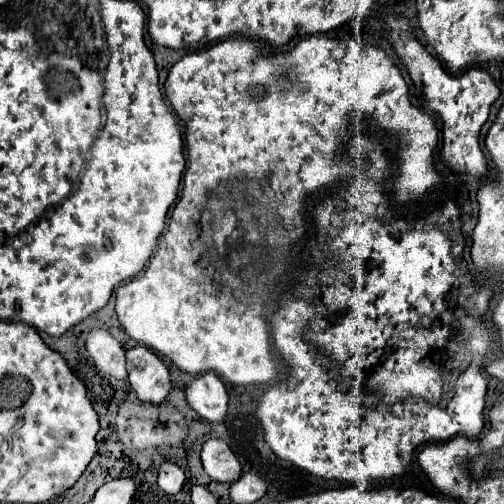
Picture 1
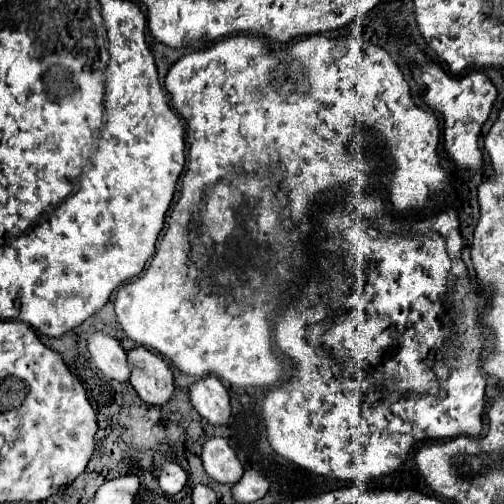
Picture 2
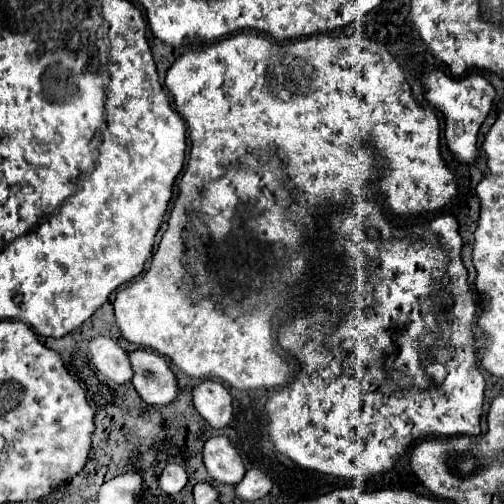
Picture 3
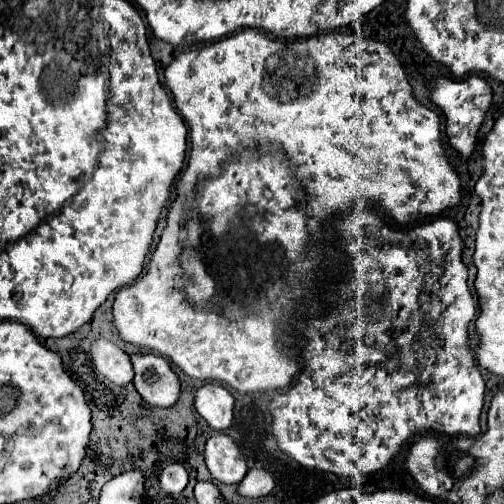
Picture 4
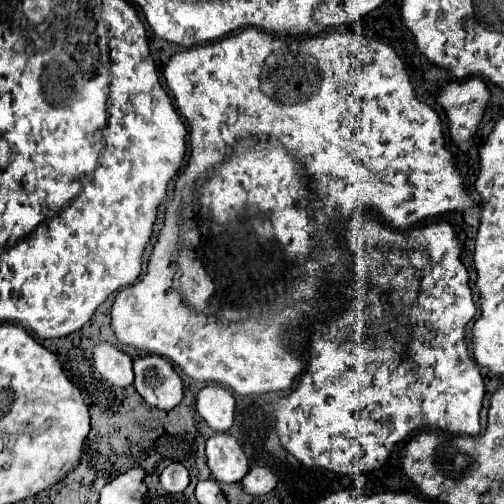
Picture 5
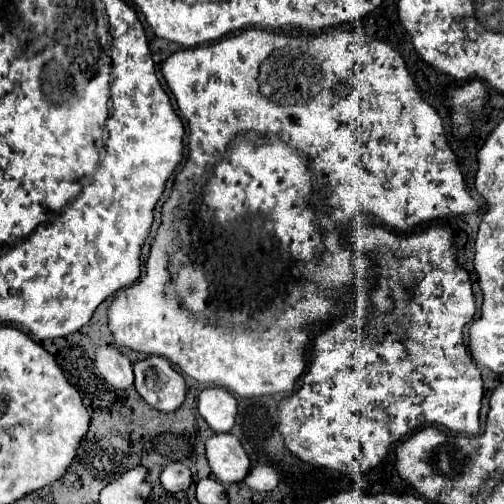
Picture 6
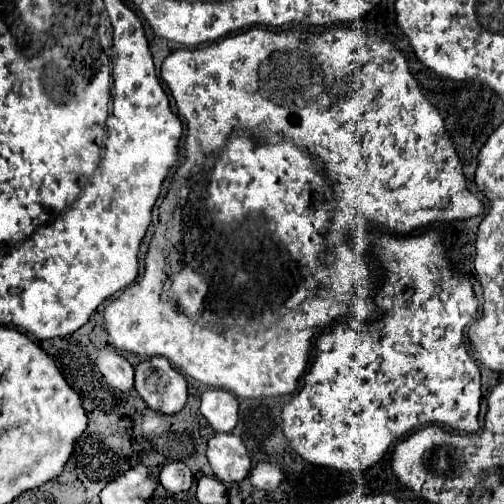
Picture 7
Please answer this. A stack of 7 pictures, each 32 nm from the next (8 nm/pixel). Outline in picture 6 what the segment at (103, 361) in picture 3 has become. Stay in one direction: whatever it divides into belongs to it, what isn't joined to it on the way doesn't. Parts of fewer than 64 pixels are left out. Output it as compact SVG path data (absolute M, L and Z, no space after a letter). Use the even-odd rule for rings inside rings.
M100 346L96 350L96 368L102 378L114 388L128 390L130 386L134 386L132 364L114 346Z

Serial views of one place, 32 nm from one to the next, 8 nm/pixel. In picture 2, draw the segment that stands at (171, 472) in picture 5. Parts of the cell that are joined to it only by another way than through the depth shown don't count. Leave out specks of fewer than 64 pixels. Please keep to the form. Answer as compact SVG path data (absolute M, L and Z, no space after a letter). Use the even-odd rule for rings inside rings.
M166 462L162 466L162 472L160 472L160 478L158 478L158 484L160 488L166 492L166 494L178 494L184 486L186 486L186 472L182 466L174 464L174 462Z

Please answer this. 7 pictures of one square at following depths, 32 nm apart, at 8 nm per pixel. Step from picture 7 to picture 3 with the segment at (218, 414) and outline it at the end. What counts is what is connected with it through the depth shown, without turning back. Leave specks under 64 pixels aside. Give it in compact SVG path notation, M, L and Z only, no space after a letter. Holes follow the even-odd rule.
M206 380L194 388L194 408L216 430L226 428L232 420L232 396L214 380Z

